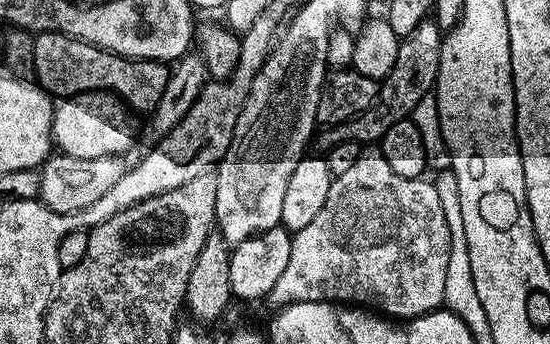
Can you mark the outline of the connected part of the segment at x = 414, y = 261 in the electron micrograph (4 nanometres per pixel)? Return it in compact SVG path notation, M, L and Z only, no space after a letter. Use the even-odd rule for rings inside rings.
M381 152L375 154L360 153L357 164L353 164L345 172L334 175L331 179L329 196L325 199L325 205L321 207L321 212L305 224L305 228L294 231L291 240L291 251L289 252L289 265L285 267L285 272L273 284L269 298L276 302L276 307L282 308L293 302L333 302L336 304L362 304L375 312L382 312L395 320L406 320L409 318L419 318L423 314L428 314L431 310L438 310L443 306L445 296L445 271L449 264L449 224L445 224L445 212L441 208L441 199L437 197L437 188L434 181L426 177L406 178L397 176L393 168L385 160Z

